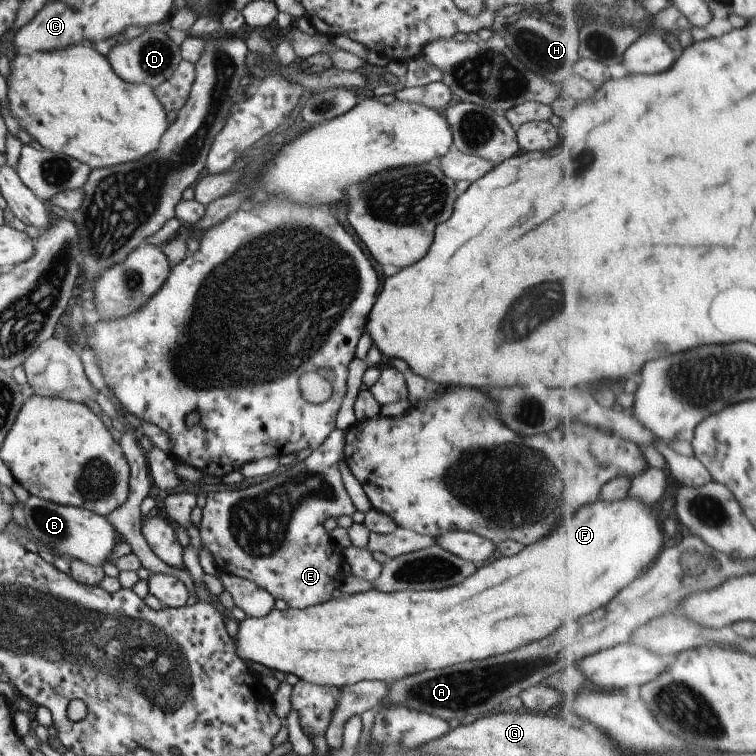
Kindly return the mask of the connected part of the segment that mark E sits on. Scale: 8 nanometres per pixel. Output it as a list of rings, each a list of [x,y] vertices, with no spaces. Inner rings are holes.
[[[333,429],[305,460],[287,466],[281,474],[246,488],[213,490],[205,495],[206,502],[196,529],[200,546],[210,552],[220,573],[252,582],[274,600],[283,600],[292,609],[304,609],[329,599],[331,591],[341,582],[343,560],[341,548],[330,540],[322,522],[327,517],[343,514],[350,517],[354,512],[338,469],[338,462],[343,460],[343,445],[344,432]]]

